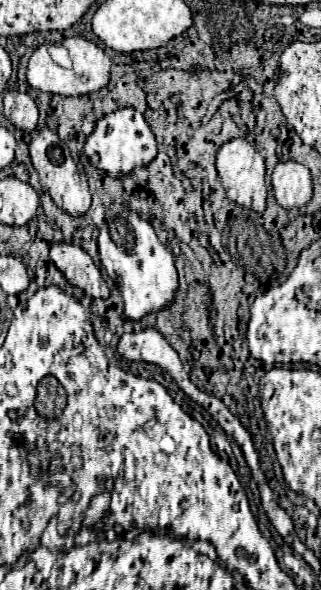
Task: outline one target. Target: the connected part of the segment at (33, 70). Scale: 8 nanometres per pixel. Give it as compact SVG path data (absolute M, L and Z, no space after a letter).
M82 36L66 38L64 46L70 50L70 56L72 56L72 68L70 70L58 66L52 60L52 56L48 54L48 44L34 50L34 54L32 54L30 62L28 62L28 70L26 70L28 84L32 88L36 88L40 92L60 94L60 96L84 96L84 94L90 94L90 92L96 92L96 90L102 90L102 88L108 86L112 60L104 54L102 48L98 48L94 42L90 42L90 40L82 38Z

